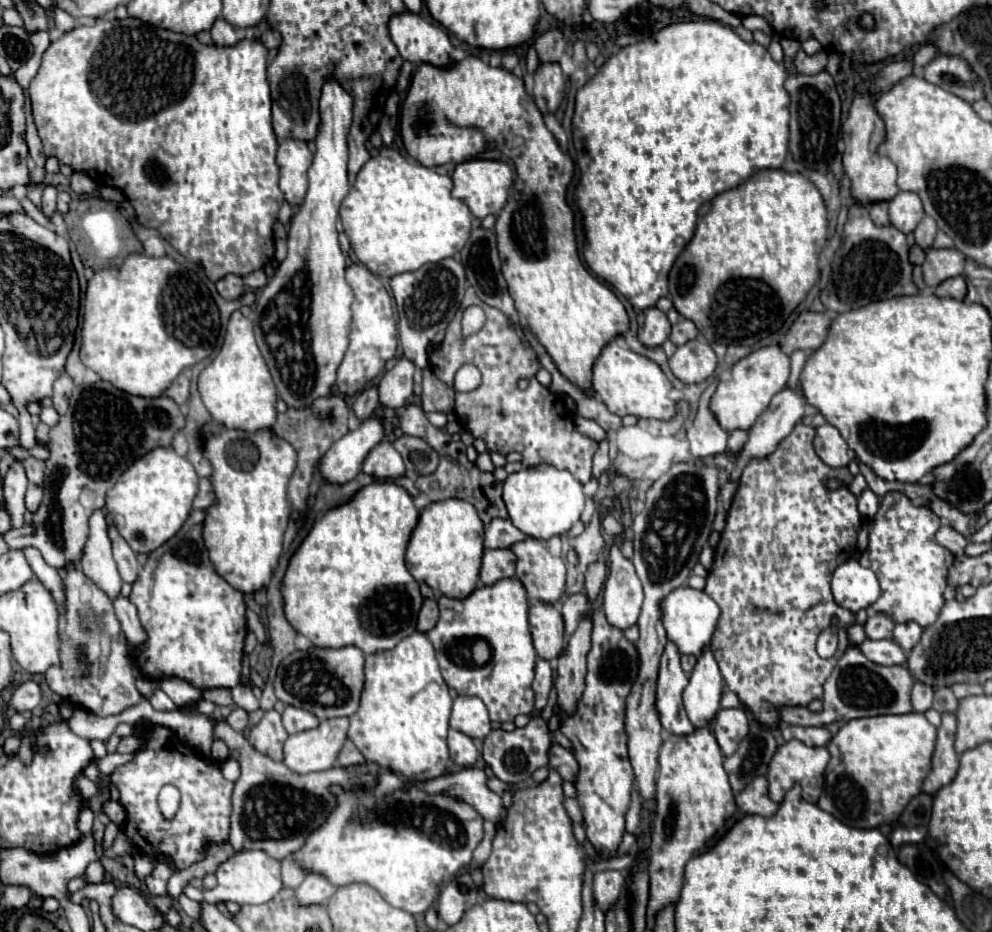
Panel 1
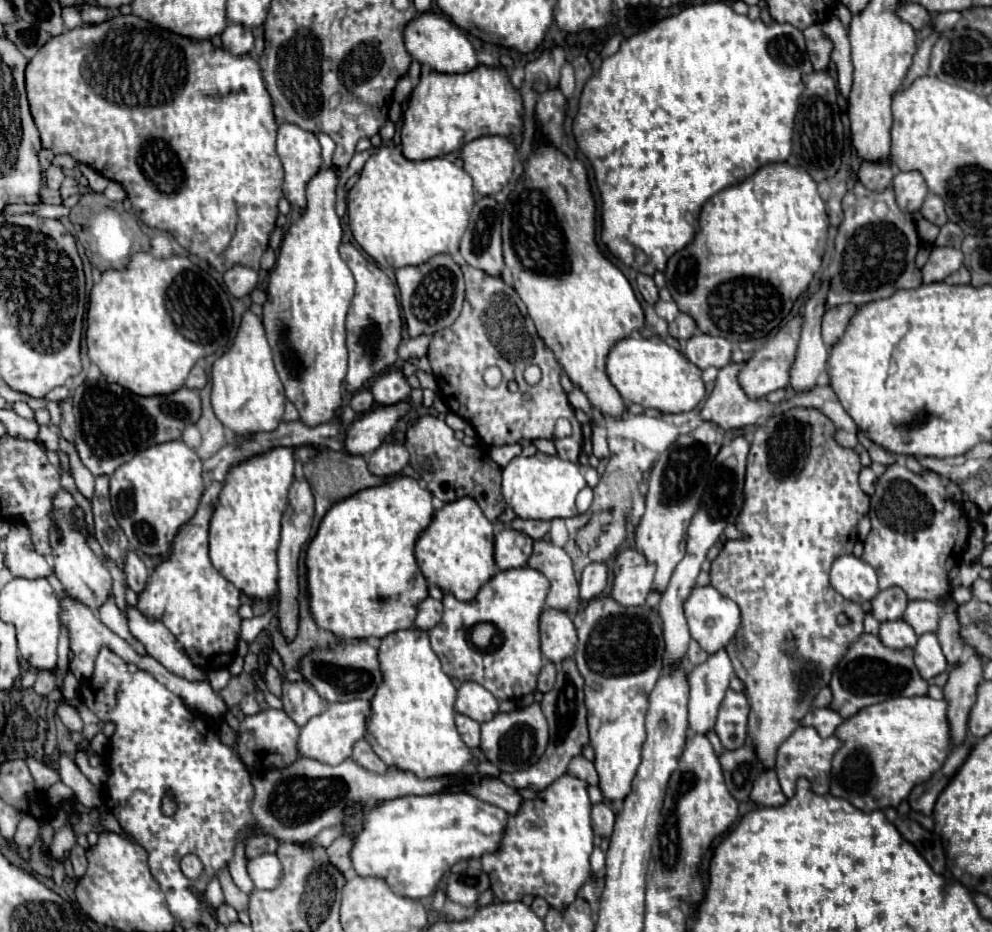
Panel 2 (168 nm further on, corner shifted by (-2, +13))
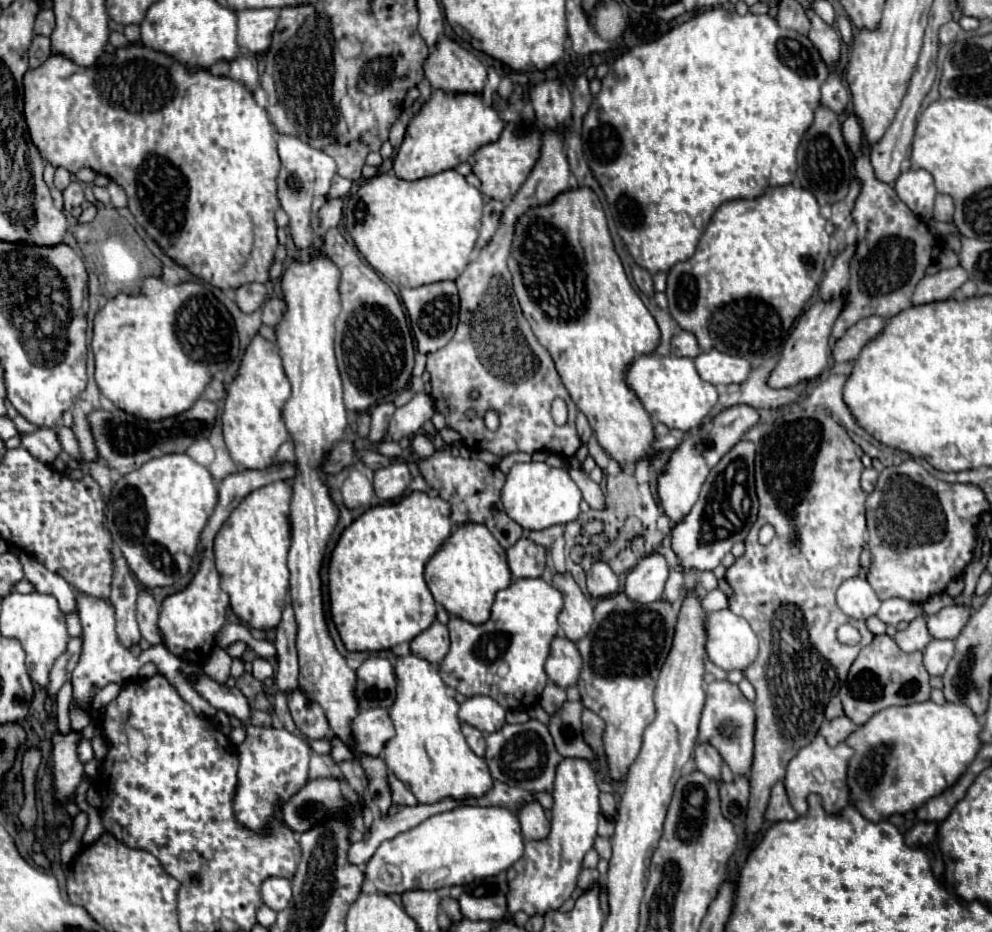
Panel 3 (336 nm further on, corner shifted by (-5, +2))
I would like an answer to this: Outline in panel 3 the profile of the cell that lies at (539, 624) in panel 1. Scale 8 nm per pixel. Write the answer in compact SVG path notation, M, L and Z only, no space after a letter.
M556 636L552 642L550 658L546 660L548 678L566 690L570 686L576 686L580 670L582 670L582 656L576 644L566 640L564 636Z

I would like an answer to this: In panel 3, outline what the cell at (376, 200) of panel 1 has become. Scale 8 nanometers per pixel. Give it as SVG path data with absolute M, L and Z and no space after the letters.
M446 170L414 182L400 180L394 174L378 174L366 180L360 190L346 200L346 230L360 254L386 280L400 288L418 288L440 280L456 280L468 266L480 230L484 198L456 170Z

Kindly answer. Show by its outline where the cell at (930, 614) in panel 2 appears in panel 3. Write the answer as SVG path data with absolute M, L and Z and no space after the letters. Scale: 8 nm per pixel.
M950 604L950 606L942 608L940 612L928 616L930 634L934 638L954 640L962 632L962 628L968 624L970 616L972 616L970 604Z

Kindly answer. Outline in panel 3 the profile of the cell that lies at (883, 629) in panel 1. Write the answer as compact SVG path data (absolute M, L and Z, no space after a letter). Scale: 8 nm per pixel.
M890 598L890 600L884 600L880 610L878 610L878 618L884 622L884 624L890 624L890 626L898 626L900 622L910 622L914 620L914 616L918 616L918 612L922 612L920 604L910 604L908 600L898 600L898 598Z

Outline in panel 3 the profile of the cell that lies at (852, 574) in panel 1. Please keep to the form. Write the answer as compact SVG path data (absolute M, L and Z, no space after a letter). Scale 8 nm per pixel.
M850 578L846 580L836 594L838 600L838 608L856 620L866 620L870 616L874 616L880 608L880 600L874 596L874 590L870 588L866 578Z

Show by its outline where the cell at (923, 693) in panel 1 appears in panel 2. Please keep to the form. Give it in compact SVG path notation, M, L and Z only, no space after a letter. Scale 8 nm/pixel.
M935 633L921 635L917 645L913 647L913 653L915 653L915 665L919 669L919 675L925 681L931 681L935 675L947 671L947 661Z

